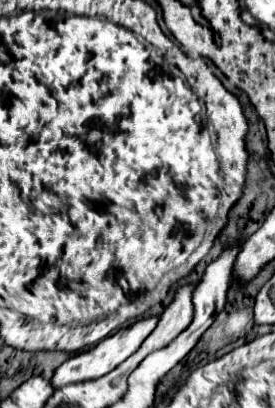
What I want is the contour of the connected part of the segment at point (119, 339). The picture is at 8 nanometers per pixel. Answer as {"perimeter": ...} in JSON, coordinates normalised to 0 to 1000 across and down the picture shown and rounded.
{"perimeter":[[[571,779],[498,784],[491,794],[476,794],[476,799],[462,799],[462,804],[440,804],[433,814],[418,814],[418,819],[389,824],[382,833],[367,833],[345,853],[324,853],[324,858],[309,858],[309,863],[287,863],[287,868],[258,873],[244,887],[229,887],[229,892],[200,907],[200,917],[193,917],[193,926],[185,926],[185,946],[193,946],[200,956],[215,956],[215,951],[229,951],[229,946],[244,946],[244,941],[265,941],[265,936],[316,936],[316,931],[367,926],[375,917],[389,917],[389,912],[404,912],[418,897],[433,897],[447,882],[462,882],[462,877],[513,848],[513,838],[556,814],[564,794],[571,794]]]}

